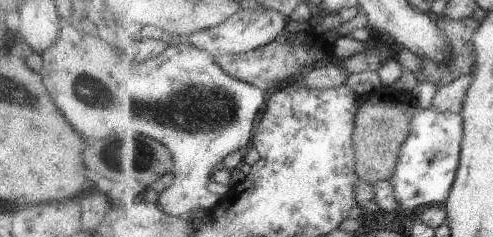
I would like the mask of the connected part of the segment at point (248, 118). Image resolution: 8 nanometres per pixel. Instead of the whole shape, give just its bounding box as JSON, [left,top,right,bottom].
[40,25,270,218]

